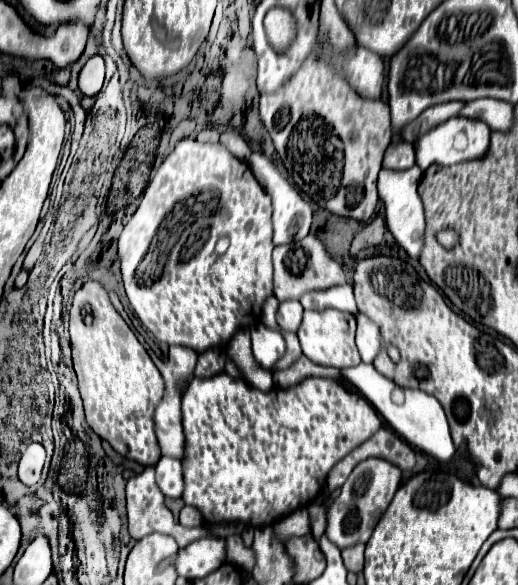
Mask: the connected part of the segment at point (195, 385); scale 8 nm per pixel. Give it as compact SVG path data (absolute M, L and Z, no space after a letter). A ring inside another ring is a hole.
M224 372L212 378L192 378L182 396L182 414L186 434L186 454L182 458L186 486L182 500L198 508L206 524L276 524L312 502L322 492L332 466L382 426L376 410L362 396L346 392L332 378L306 378L292 388L272 388L272 392L260 392Z

